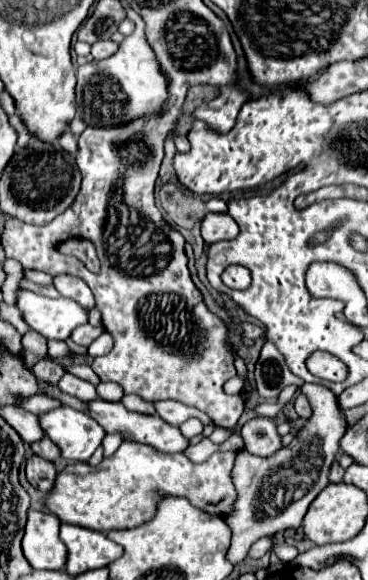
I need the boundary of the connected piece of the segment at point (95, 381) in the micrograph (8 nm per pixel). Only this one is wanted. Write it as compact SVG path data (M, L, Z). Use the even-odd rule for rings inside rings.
M73 365L70 368L65 367L65 371L83 380L86 380L95 386L97 386L101 382L100 378L96 375L96 373L88 365Z

